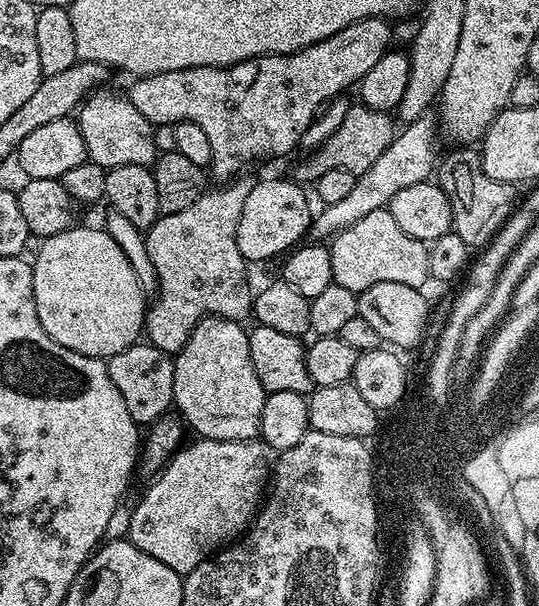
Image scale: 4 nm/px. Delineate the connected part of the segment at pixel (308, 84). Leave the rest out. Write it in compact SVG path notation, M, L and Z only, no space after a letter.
M370 16L345 26L345 30L337 30L337 34L321 42L313 42L299 52L288 52L285 56L268 54L218 68L201 66L141 76L130 81L131 89L126 89L125 95L153 126L177 125L181 122L193 122L201 126L201 130L205 130L205 138L209 138L210 177L219 184L230 183L244 170L250 169L247 167L255 159L267 160L270 156L283 156L295 147L298 149L305 130L309 130L315 120L316 107L321 101L332 101L344 95L348 91L346 88L354 89L359 80L365 78L370 68L392 47L391 24L390 19Z

